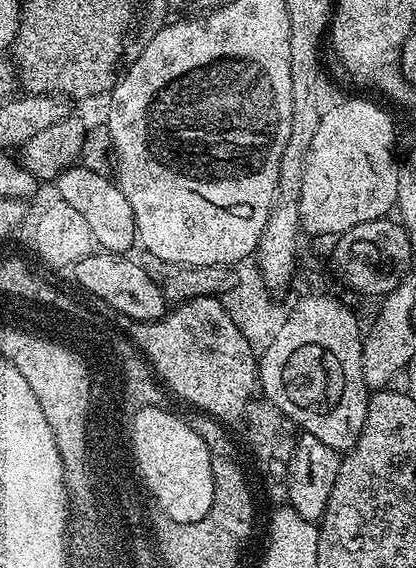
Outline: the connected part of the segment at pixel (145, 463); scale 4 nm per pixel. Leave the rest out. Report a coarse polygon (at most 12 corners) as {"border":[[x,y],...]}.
{"border":[[182,415],[138,421],[138,455],[166,514],[214,502],[212,453]]}

